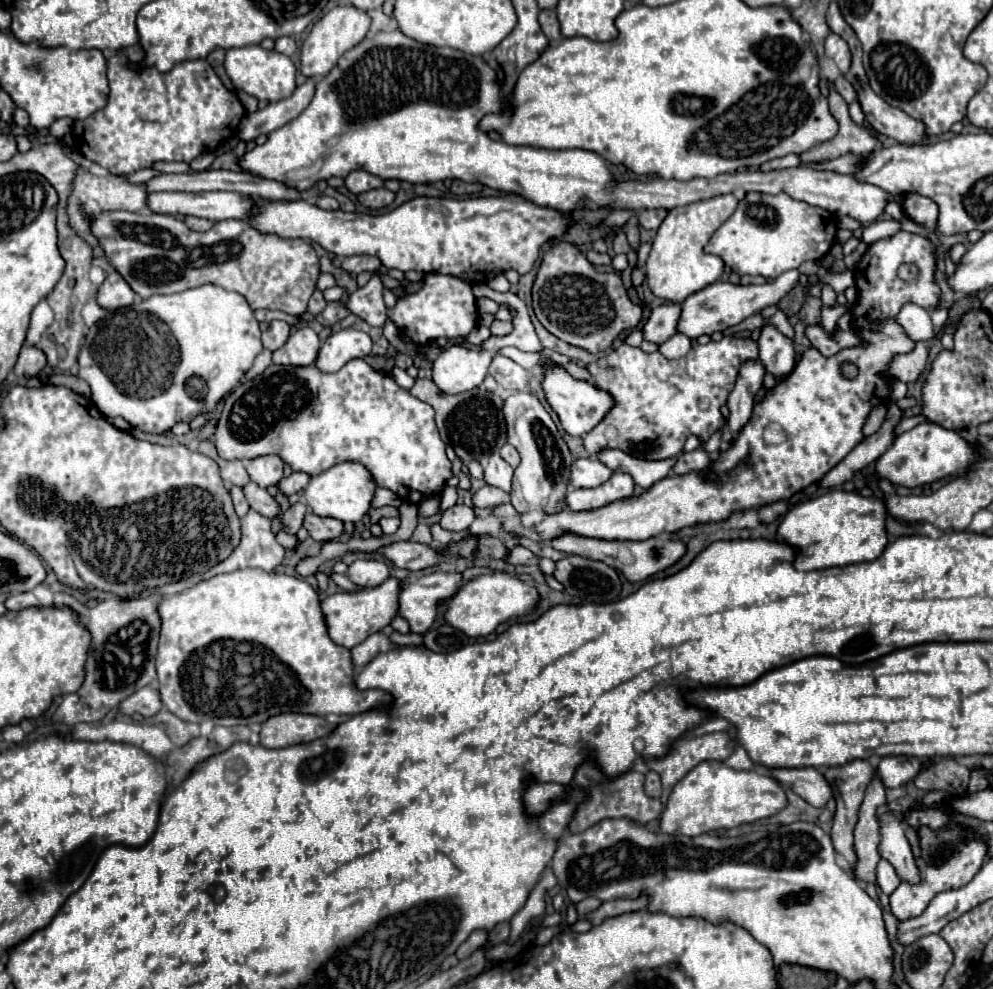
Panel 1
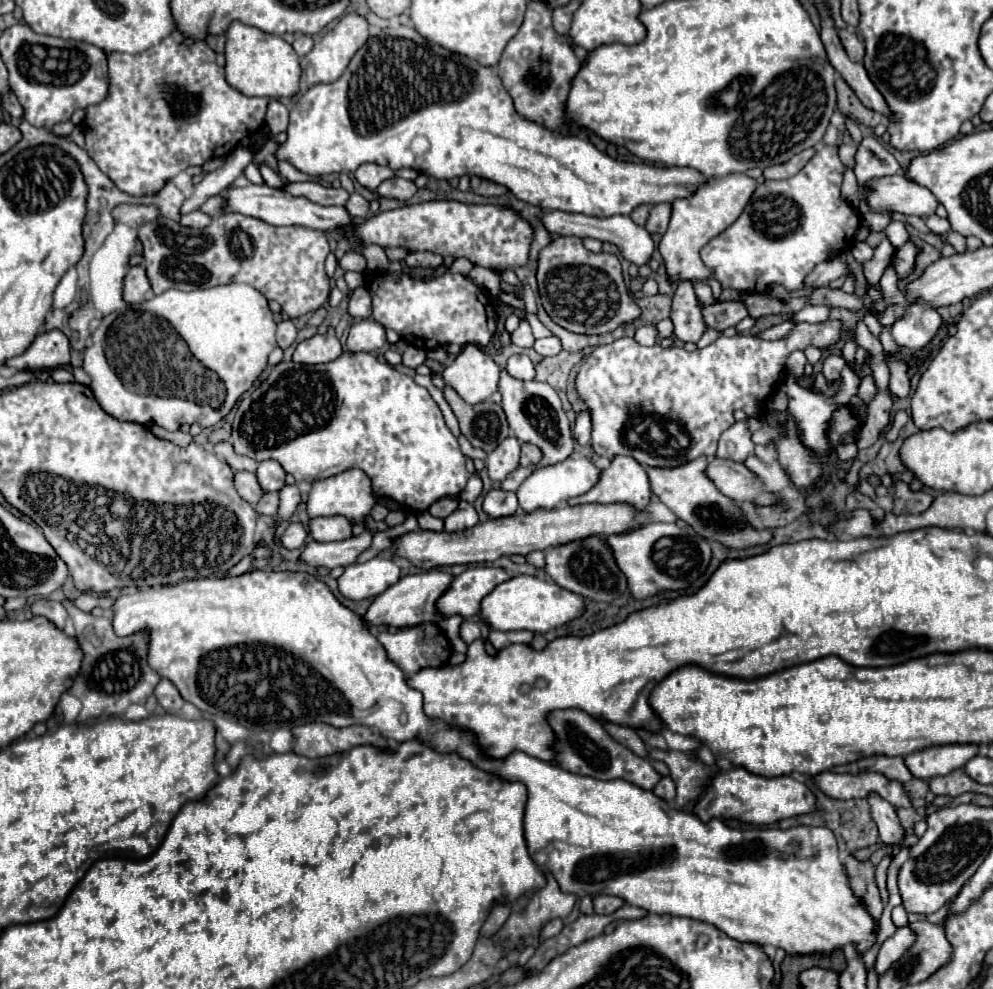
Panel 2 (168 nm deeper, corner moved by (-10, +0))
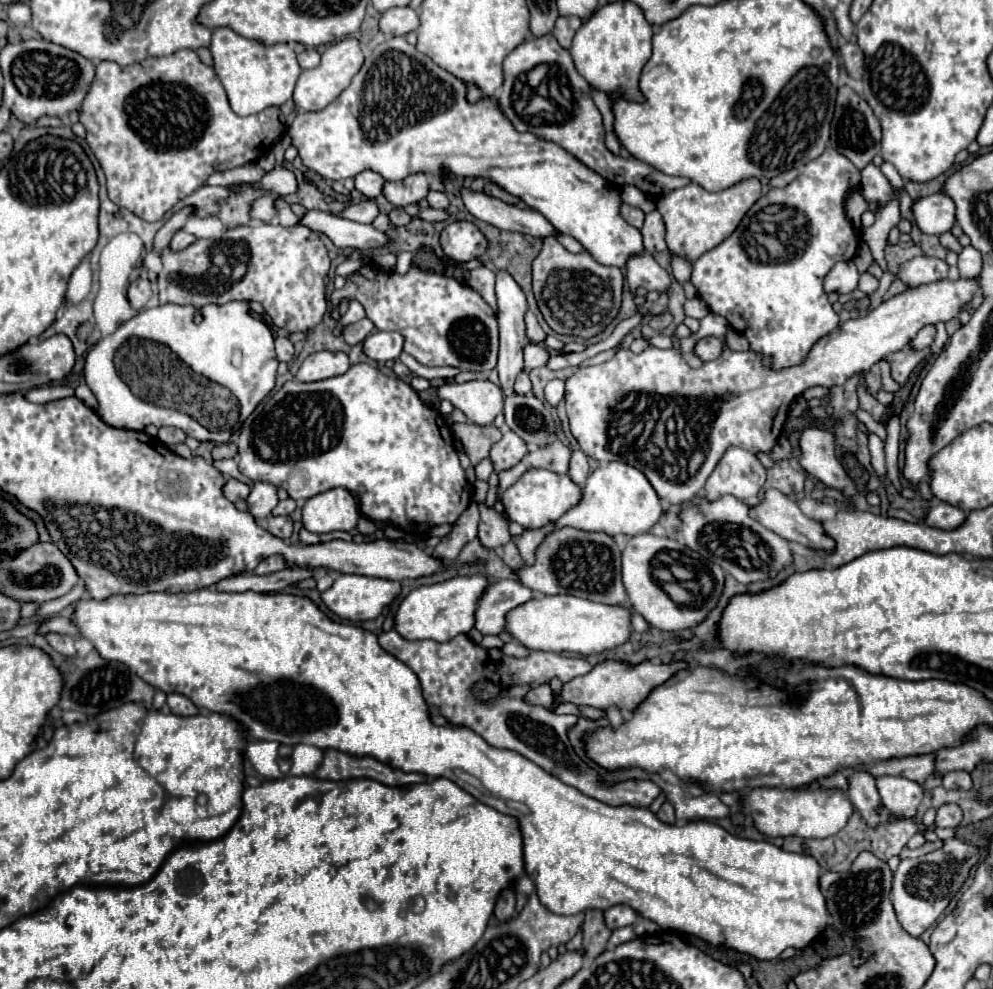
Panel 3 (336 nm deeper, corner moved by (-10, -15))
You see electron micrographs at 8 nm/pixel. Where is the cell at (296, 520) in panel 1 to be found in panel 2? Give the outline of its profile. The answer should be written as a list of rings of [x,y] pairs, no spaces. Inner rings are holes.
[[[289,524],[285,528],[285,532],[281,534],[279,542],[283,548],[287,550],[295,550],[295,548],[301,548],[305,544],[305,538],[307,538],[307,532],[301,524]]]

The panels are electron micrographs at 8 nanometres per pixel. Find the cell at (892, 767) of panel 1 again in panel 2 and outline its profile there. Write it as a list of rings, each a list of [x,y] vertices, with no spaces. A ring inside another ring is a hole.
[[[943,744],[917,750],[905,756],[905,760],[915,778],[933,778],[963,768],[963,764],[977,752],[977,744]]]

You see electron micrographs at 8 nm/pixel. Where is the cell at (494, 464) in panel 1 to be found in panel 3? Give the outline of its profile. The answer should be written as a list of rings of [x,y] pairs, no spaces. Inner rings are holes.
[[[505,431],[503,439],[497,445],[493,445],[489,459],[493,463],[495,473],[501,473],[515,467],[527,455],[527,451],[529,447],[523,439],[519,439],[513,431]]]

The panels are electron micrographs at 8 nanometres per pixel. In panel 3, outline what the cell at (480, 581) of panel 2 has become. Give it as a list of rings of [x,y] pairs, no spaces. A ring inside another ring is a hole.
[[[515,579],[489,583],[475,609],[475,629],[483,635],[499,635],[501,631],[505,631],[505,615],[531,597],[533,591],[523,587]]]

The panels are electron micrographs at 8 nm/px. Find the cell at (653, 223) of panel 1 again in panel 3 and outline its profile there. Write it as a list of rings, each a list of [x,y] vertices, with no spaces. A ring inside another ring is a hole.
[[[659,211],[647,213],[641,235],[643,235],[643,247],[647,253],[657,253],[657,251],[667,249],[667,245],[665,245],[665,223],[663,223],[663,217],[659,215]]]

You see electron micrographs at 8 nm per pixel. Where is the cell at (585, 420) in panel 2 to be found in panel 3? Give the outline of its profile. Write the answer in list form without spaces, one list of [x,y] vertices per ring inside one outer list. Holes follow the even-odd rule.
[[[577,447],[571,453],[571,465],[569,465],[569,477],[577,483],[583,485],[587,481],[589,475],[589,463],[587,463],[587,455]]]

